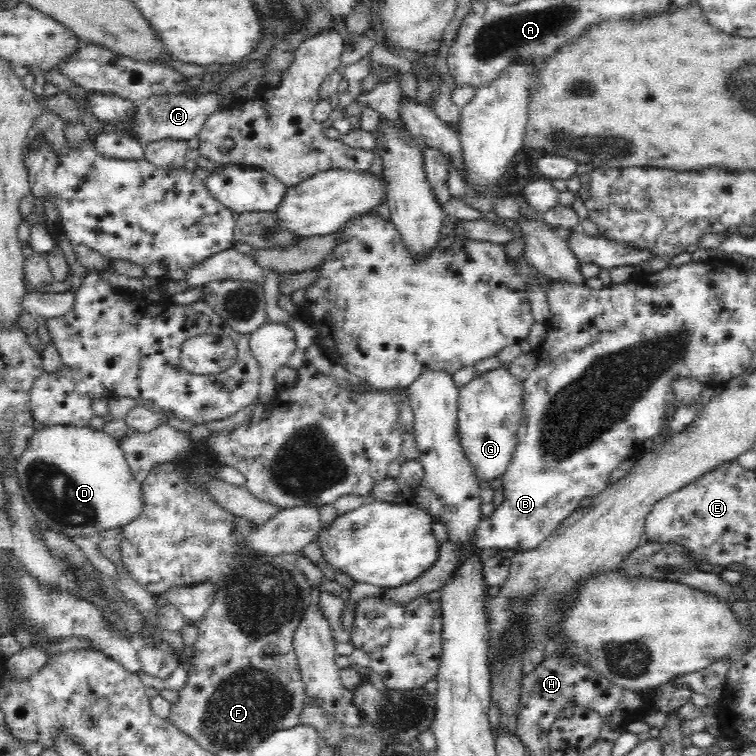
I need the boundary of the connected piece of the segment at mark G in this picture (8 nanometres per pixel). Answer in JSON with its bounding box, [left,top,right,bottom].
[457,368,523,482]

